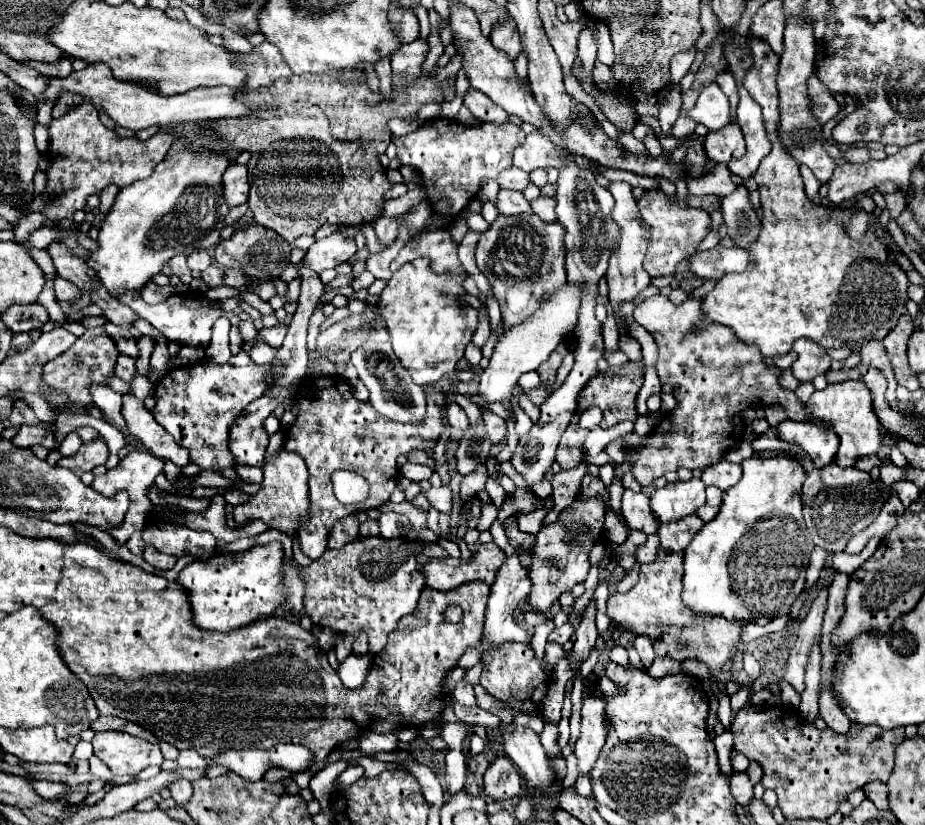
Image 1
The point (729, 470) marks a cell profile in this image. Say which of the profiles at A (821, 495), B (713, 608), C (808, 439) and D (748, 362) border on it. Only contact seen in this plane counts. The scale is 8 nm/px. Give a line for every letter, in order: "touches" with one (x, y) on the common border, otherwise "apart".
A: apart
B: touches (738, 481)
C: apart
D: touches (714, 463)

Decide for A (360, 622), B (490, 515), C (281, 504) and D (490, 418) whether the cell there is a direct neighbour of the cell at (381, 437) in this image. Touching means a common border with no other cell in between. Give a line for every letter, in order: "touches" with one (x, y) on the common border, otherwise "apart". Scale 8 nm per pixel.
A: touches (320, 555)
B: apart
C: touches (307, 483)
D: apart

